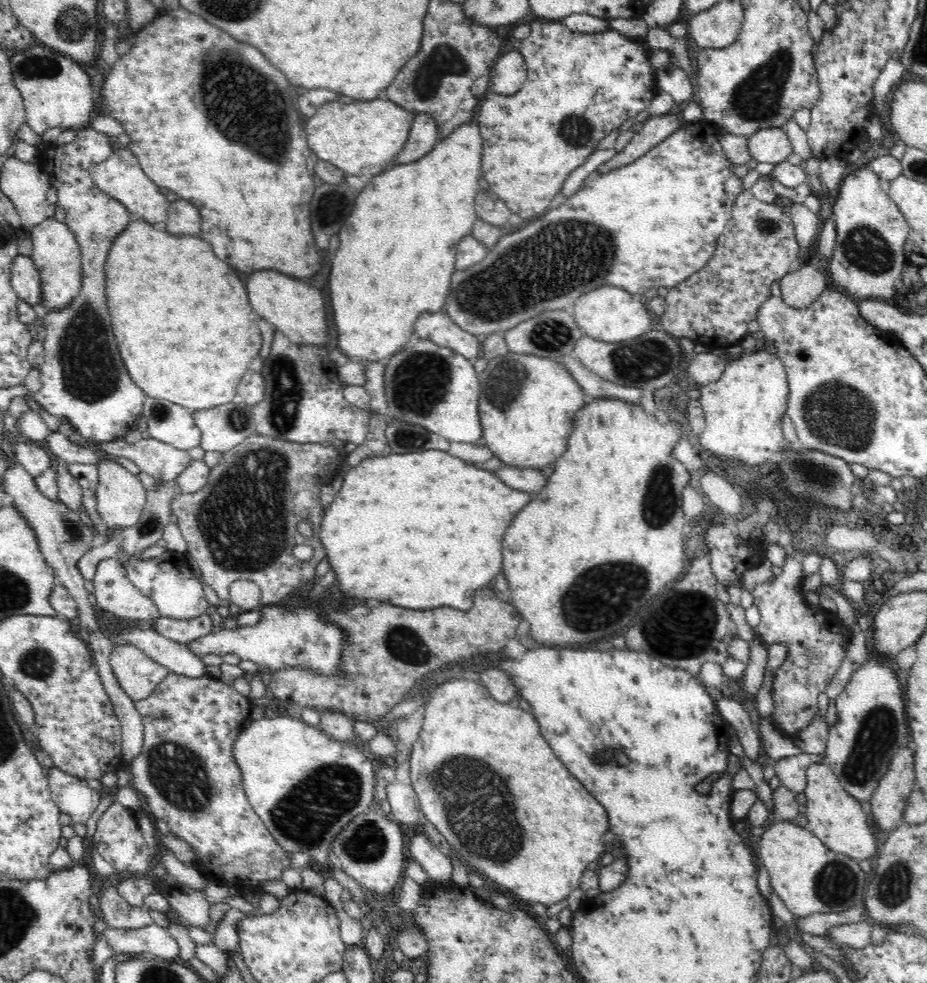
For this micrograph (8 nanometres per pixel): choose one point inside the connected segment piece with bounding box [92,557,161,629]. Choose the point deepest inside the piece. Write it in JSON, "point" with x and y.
{"point":[114,592]}

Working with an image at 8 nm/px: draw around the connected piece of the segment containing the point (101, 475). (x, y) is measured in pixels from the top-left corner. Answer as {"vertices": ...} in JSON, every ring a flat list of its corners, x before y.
{"vertices":[[101,461,98,465,98,488,96,488,96,511,102,517,102,523,108,527,108,538,113,538,116,526,128,528,141,520,142,508,146,504,146,488,138,477,116,462]]}

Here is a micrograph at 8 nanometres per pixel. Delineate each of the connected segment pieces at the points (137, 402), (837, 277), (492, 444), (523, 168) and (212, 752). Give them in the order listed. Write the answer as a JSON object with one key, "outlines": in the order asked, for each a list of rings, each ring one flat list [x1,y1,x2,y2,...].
{"outlines":[[[88,126,77,130,75,139,71,143,56,144,52,146,52,150,54,150,54,156,52,156,54,162,50,162,52,168,48,166,46,172,50,174,48,180,57,192,56,206,60,211,60,217,70,227,76,237,76,242,80,245,82,288,80,288,80,294,66,308,50,310,44,314,45,328,41,339,44,344,44,365,40,369,42,386,30,396,52,416,69,422,86,440,96,443,112,442,124,438,128,430,135,428,136,418,140,418,143,414,146,398,145,393,131,380,128,369,124,366,117,340,110,328,112,324,110,324,110,314,108,314,108,304,106,304,106,294,104,294,106,290,104,264,108,258,108,252,114,239,125,230,133,217,122,203,102,192,94,184,90,174,91,166,108,160,114,151,107,135]],[[856,169,844,176,833,204,836,246,828,258,828,270,835,286,854,300,892,303,898,296,902,270,911,263,905,250,910,230,902,211,881,183,879,176,868,169]],[[509,355,489,362,481,375,478,413,482,423,481,442,506,466,546,471,566,452,572,420,588,398,558,361,534,355]],[[536,19,529,25,529,36,522,42,512,42,512,48,524,57,526,82,512,96,488,90,476,112,482,135,482,176,490,190,522,219,548,211,552,198,560,192,568,175,584,164,602,138,613,130,619,131,628,118,634,120,642,110,649,108,658,90,654,81,655,70,650,67,648,59,650,49,644,48,636,39,612,28,590,34,574,32,560,21]],[[170,672,150,696,134,704,144,723,144,744,140,756,130,762,133,774,130,785,144,797,152,818,166,821,172,835,190,844,196,853,196,869,215,883,234,883,259,892,266,880,280,880,284,870,292,867,290,852,278,845,251,807,232,753,234,738,238,738,240,728,250,720,249,697,242,696,233,685,210,676,190,678]]]}

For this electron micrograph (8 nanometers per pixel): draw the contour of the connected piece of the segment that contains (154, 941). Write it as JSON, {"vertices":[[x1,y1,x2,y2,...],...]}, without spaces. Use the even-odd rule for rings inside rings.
{"vertices":[[154,922,140,928,107,927,102,933,114,953,125,953,128,956,147,954,170,960,179,958,179,945,172,934]]}

